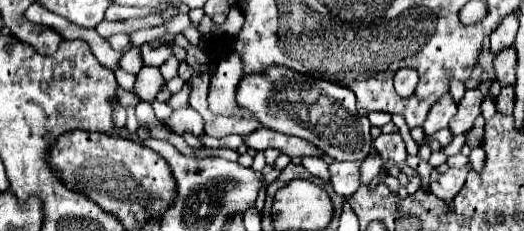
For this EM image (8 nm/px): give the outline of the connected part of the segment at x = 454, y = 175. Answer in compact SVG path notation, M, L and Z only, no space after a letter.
M448 168L444 174L440 174L440 178L436 182L430 184L430 192L438 194L442 200L450 202L458 192L460 188L464 186L464 180L466 180L466 170L458 170L458 168Z

